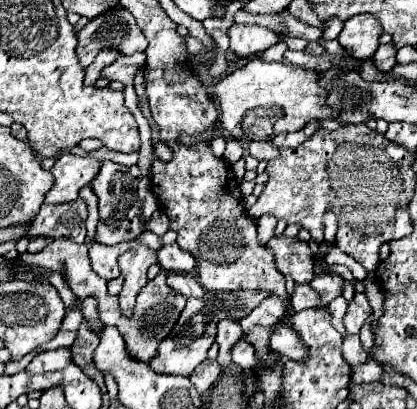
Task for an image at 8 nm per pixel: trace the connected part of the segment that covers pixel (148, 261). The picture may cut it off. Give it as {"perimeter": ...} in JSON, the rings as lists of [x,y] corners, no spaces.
{"perimeter":[[[136,245],[120,255],[120,271],[124,275],[124,287],[120,291],[120,309],[124,315],[132,315],[138,291],[148,283],[148,269],[156,263],[156,251],[146,245]]]}

